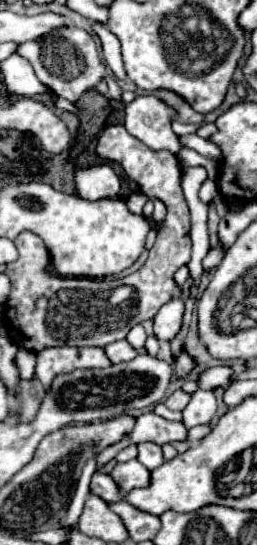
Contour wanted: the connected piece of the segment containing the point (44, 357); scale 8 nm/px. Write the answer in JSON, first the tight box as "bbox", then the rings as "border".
{"bbox":[34,348,110,388],"border":[[[44,348],[36,352],[36,370],[34,376],[50,388],[52,378],[64,372],[72,372],[76,368],[104,368],[110,360],[106,358],[102,348]]]}

